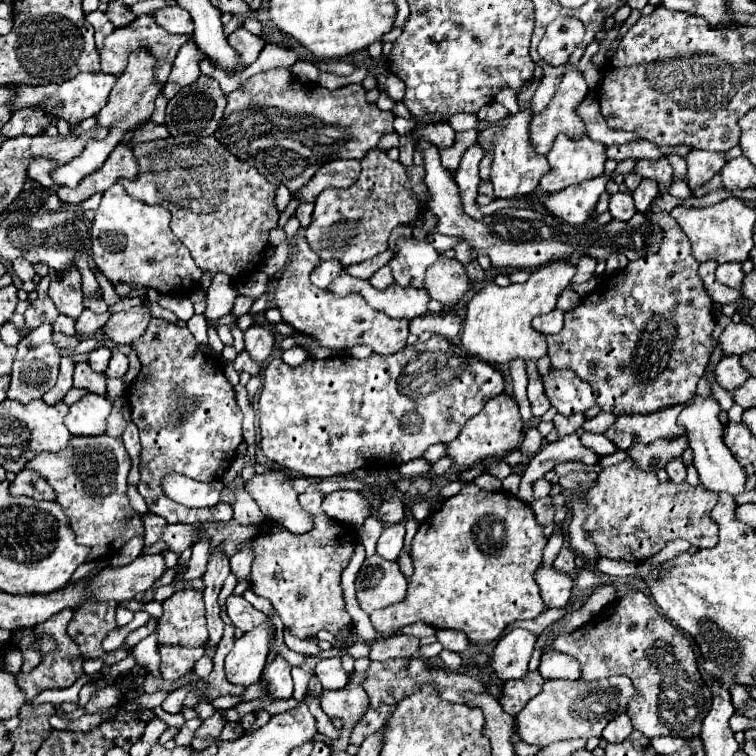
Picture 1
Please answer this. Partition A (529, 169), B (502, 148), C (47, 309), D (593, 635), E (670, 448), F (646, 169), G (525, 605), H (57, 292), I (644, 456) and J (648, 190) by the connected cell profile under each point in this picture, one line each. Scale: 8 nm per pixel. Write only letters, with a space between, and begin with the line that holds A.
A B
C
D
E I
F
G
H
J

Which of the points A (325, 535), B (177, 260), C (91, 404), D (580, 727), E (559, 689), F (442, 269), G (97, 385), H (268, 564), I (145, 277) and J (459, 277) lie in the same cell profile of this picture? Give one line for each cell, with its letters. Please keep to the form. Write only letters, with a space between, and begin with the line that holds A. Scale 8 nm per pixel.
A H
B I
C
D E
F J
G

